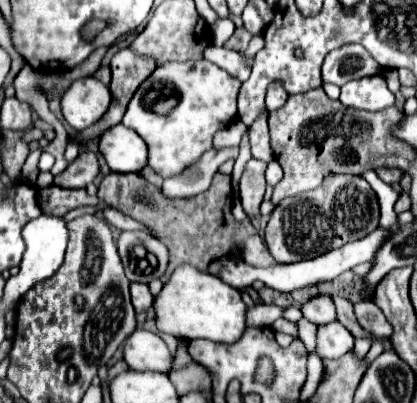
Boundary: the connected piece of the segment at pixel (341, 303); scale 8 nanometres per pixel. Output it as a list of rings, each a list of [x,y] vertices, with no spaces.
[[[332,296],[334,298],[334,304],[336,304],[336,312],[338,312],[338,322],[342,322],[356,338],[366,338],[366,340],[372,340],[372,342],[376,342],[376,340],[382,340],[382,344],[384,344],[384,350],[394,350],[392,348],[392,342],[388,340],[388,338],[376,338],[372,332],[366,332],[360,324],[358,324],[358,320],[356,320],[356,314],[354,314],[354,306],[352,306],[352,302],[350,300],[346,300],[346,298],[340,298],[340,296]]]

